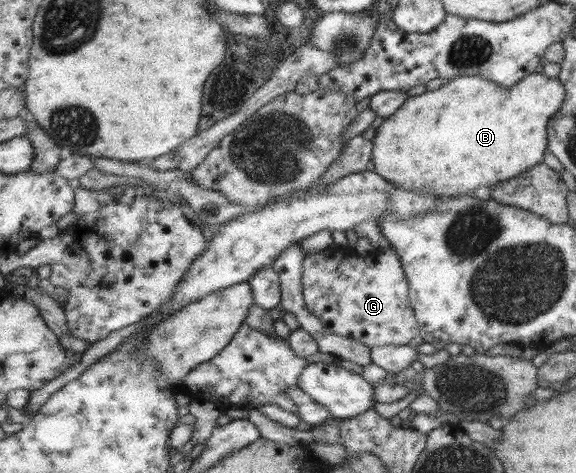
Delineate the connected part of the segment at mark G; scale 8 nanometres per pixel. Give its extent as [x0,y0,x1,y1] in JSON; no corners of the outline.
[304,242,421,347]

